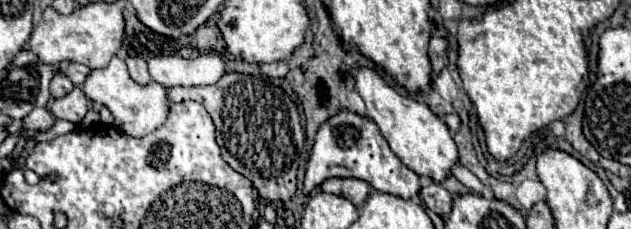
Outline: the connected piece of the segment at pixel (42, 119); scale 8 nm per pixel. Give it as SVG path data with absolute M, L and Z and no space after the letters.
M33 109L25 119L23 127L29 131L47 131L53 125L55 117L47 109Z

